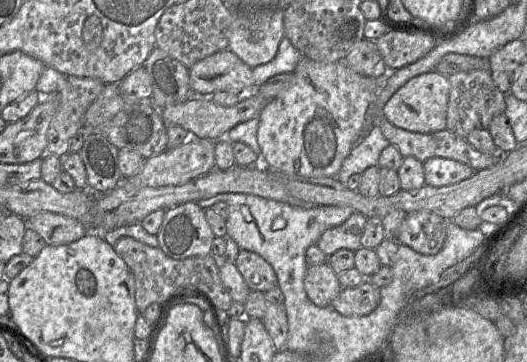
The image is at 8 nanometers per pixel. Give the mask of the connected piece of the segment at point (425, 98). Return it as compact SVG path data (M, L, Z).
M435 70L413 77L387 101L382 117L396 127L418 133L434 133L446 129L450 93L448 76Z

